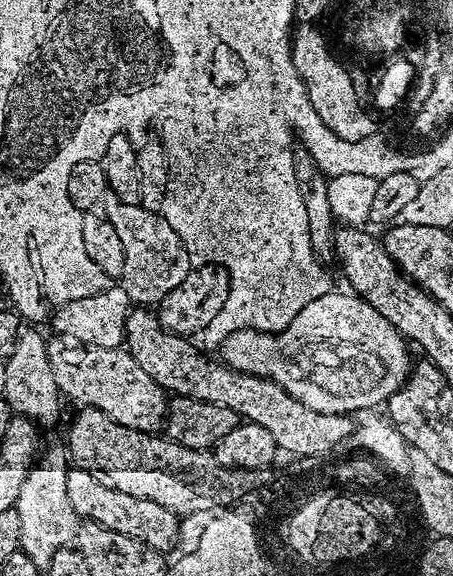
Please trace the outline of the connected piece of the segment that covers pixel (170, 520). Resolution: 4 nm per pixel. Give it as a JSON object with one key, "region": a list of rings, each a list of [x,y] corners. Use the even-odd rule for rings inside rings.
{"region":[[[70,470],[66,474],[64,491],[68,510],[82,520],[98,523],[115,534],[129,541],[151,547],[155,551],[168,552],[177,539],[179,516],[163,505],[155,505],[155,501],[147,501],[139,497],[131,497],[122,491],[107,489],[102,483],[92,479],[87,472]],[[133,539],[138,539],[133,540]]]}

